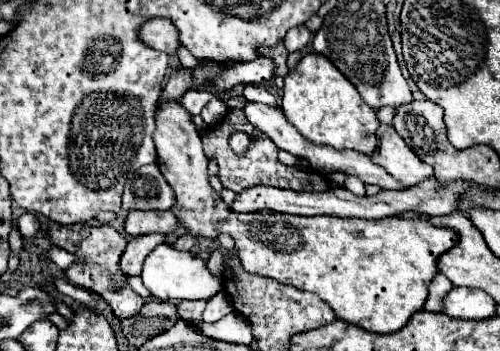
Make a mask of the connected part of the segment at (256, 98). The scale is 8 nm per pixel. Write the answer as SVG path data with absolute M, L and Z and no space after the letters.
M248 84L248 86L244 86L244 94L242 96L246 96L250 102L264 102L264 104L276 104L276 98L274 98L274 94L270 94L264 86L254 86L254 84Z

